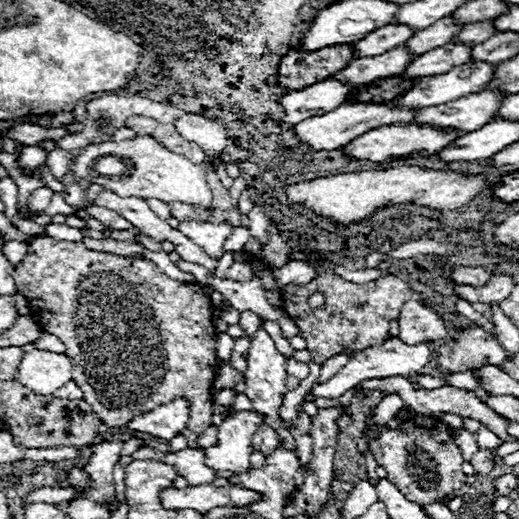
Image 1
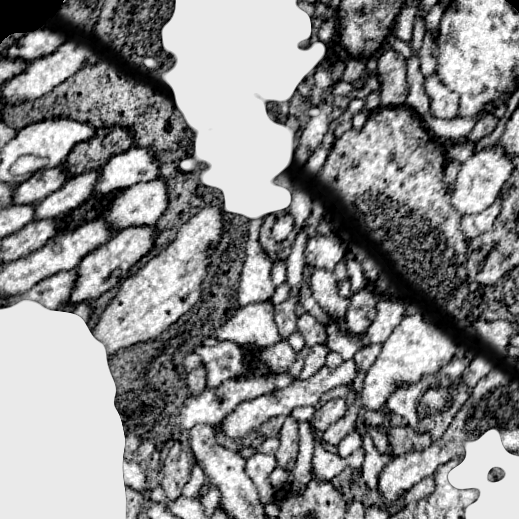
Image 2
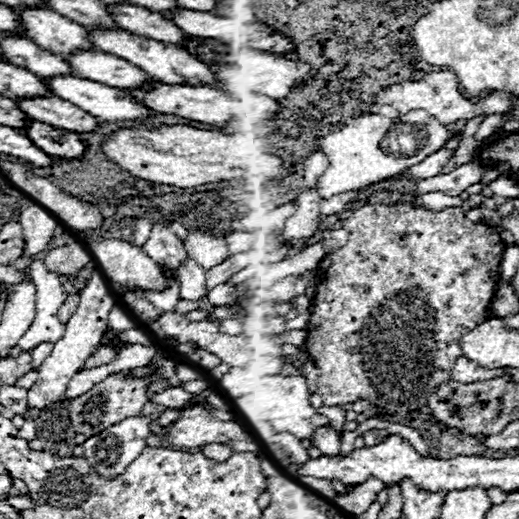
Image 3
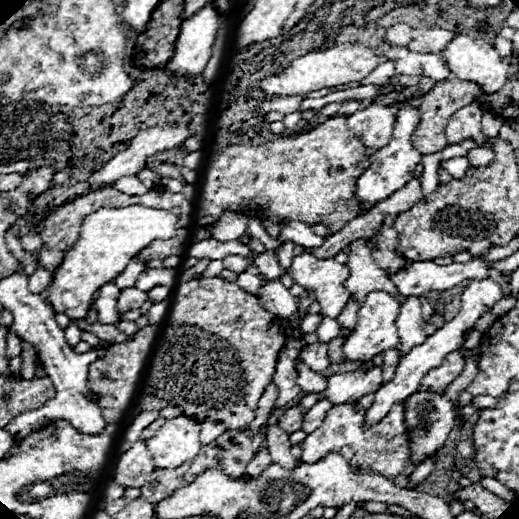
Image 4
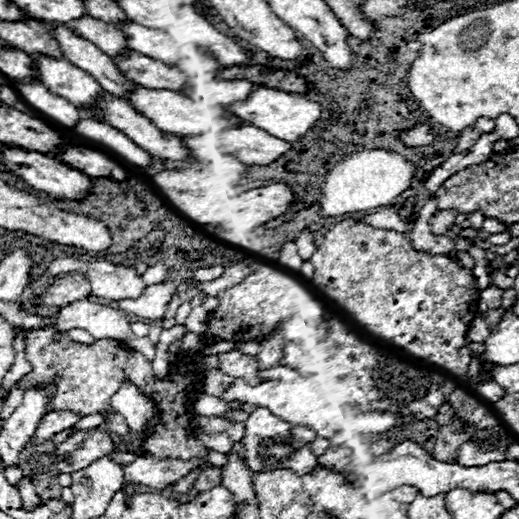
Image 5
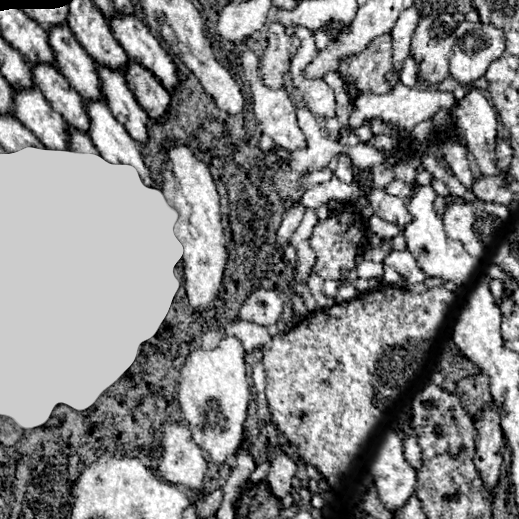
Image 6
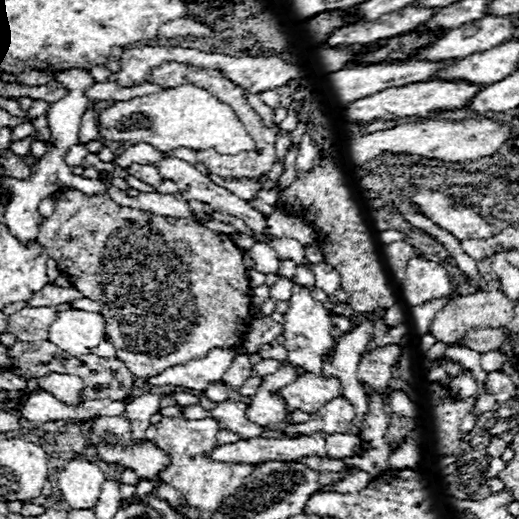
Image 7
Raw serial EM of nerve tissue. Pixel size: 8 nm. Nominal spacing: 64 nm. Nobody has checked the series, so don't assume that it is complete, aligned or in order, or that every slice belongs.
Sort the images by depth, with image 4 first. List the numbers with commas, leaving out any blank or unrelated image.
4, 7, 1, 2, 3, 6, 5

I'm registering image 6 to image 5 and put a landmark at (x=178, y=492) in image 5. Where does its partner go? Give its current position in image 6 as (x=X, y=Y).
(x=504, y=132)

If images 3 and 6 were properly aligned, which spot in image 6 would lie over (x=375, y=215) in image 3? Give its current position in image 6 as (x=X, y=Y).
(x=278, y=381)

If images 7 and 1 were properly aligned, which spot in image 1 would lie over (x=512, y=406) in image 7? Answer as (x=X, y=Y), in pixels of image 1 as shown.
(x=513, y=444)

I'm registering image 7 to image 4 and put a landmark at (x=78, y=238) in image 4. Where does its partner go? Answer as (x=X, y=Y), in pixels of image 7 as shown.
(x=166, y=91)

